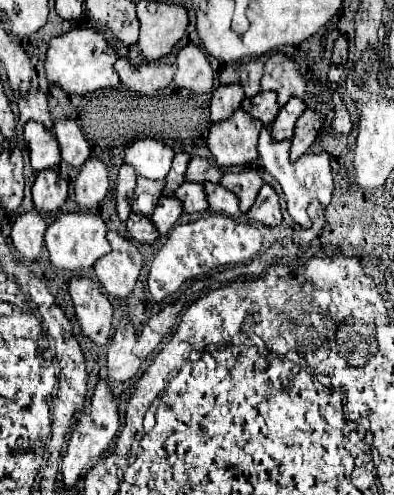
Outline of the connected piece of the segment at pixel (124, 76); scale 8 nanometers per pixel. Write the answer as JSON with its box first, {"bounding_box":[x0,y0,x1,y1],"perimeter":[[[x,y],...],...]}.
{"bounding_box":[115,57,177,95],"perimeter":[[[119,57],[115,69],[127,89],[143,95],[153,95],[157,89],[163,89],[173,81],[177,65],[159,61],[143,61],[133,65],[127,57]]]}

